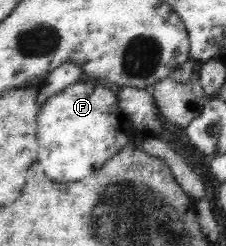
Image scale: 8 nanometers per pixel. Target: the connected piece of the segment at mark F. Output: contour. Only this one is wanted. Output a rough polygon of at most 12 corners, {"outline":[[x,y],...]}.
{"outline":[[85,79],[38,110],[37,160],[85,179],[132,140],[116,95]]}

